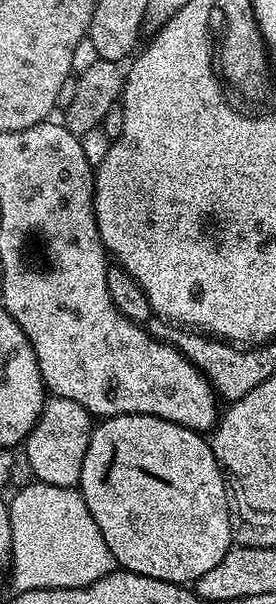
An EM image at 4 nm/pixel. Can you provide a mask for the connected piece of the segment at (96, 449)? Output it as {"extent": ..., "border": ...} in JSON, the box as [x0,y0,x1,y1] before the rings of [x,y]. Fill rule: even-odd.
{"extent":[78,414,234,584],"border":[[[123,414],[105,418],[93,429],[78,489],[117,567],[163,582],[194,584],[234,545],[227,485],[225,471],[203,433],[149,414]]]}

